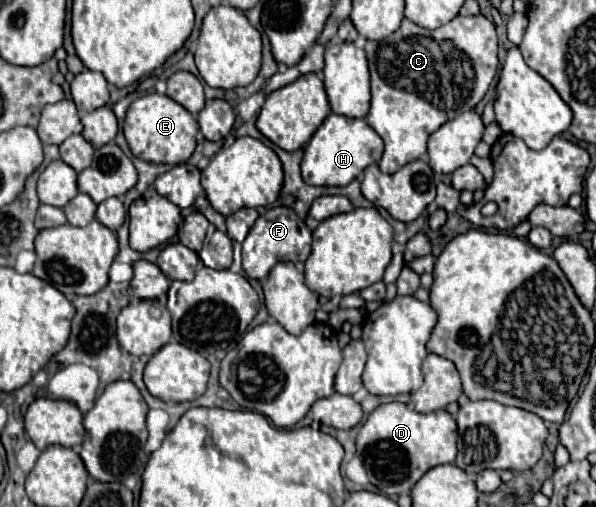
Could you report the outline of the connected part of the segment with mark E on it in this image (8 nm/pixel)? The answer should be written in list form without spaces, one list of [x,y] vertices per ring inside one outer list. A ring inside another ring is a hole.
[[[157,92],[145,94],[137,98],[125,116],[123,134],[127,138],[127,144],[133,152],[133,156],[155,162],[155,164],[183,164],[189,160],[189,156],[195,150],[195,138],[199,134],[197,120],[191,112],[187,112],[181,104],[171,100],[169,96],[161,96]]]

